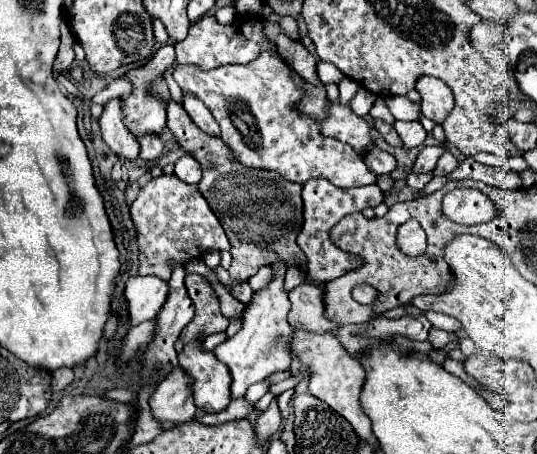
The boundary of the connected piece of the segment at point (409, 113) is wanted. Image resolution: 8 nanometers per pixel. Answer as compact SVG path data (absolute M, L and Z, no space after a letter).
M386 97L388 109L396 119L418 119L420 103L404 103L404 97Z

